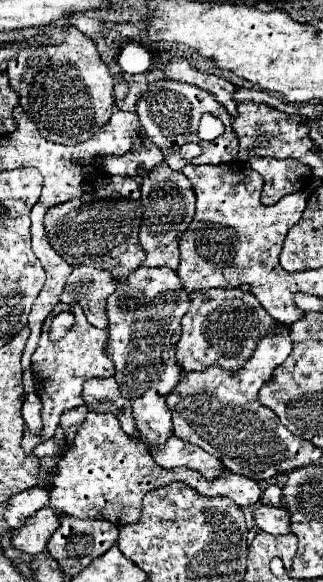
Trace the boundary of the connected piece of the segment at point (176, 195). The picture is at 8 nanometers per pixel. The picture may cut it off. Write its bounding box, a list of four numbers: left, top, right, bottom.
[138,162,196,270]

